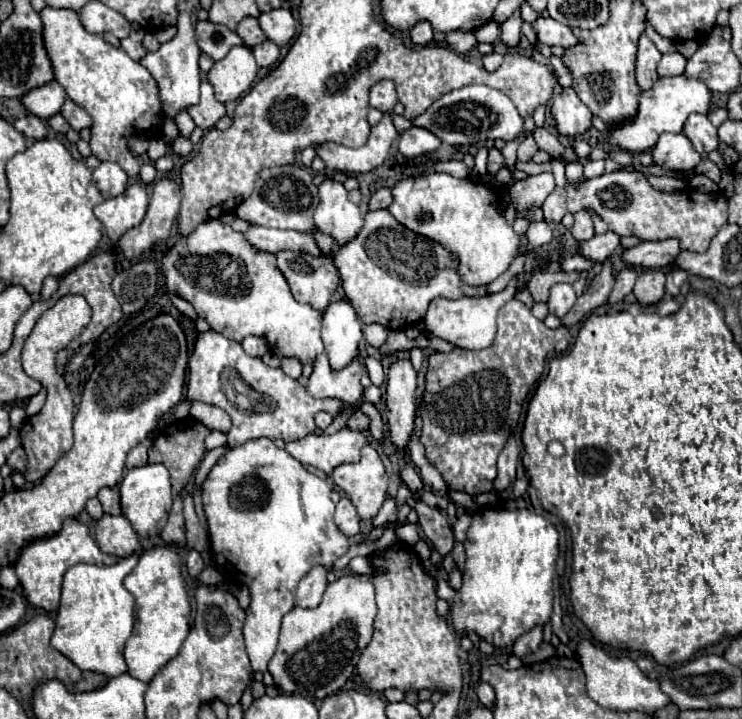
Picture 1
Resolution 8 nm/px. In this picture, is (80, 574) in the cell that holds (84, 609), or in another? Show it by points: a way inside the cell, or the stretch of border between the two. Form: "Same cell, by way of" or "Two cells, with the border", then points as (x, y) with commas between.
Same cell, by way of (82, 592)

